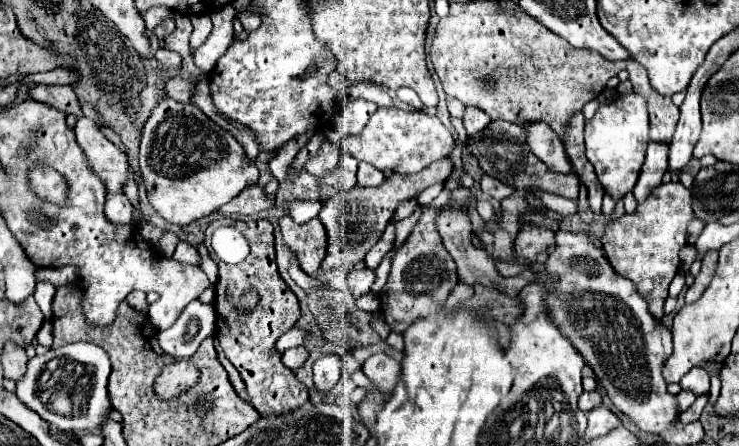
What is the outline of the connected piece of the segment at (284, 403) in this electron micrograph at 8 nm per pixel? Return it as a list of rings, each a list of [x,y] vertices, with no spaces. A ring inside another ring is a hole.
[[[218,219],[208,225],[206,229],[206,239],[204,245],[210,251],[210,257],[218,263],[220,275],[218,275],[218,285],[216,285],[216,313],[218,313],[218,325],[224,321],[224,329],[216,333],[226,357],[230,363],[240,371],[246,391],[250,397],[252,407],[260,413],[260,417],[266,415],[284,415],[290,413],[302,405],[306,405],[308,399],[308,389],[302,385],[294,373],[282,363],[280,353],[276,351],[276,341],[296,323],[300,317],[300,307],[296,295],[288,289],[288,285],[282,281],[278,275],[276,267],[276,251],[274,251],[274,225],[264,219],[264,221],[230,221],[230,219]],[[222,225],[232,225],[236,227],[250,243],[250,255],[236,265],[228,265],[222,259],[216,257],[210,239],[212,231]],[[246,291],[256,291],[258,293],[258,305],[252,311],[242,311],[236,307],[236,303],[246,295]]]

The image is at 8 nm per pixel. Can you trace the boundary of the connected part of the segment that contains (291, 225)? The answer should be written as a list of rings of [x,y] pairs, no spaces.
[[[288,215],[280,219],[284,243],[298,255],[300,267],[314,277],[314,273],[320,269],[322,259],[326,257],[326,247],[328,247],[328,237],[326,229],[320,223],[320,219],[312,219],[304,225],[294,223]]]

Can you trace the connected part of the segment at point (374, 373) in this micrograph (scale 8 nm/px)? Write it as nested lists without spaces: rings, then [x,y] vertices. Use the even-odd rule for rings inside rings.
[[[376,353],[364,361],[362,371],[380,393],[390,393],[398,377],[400,363],[386,353]]]

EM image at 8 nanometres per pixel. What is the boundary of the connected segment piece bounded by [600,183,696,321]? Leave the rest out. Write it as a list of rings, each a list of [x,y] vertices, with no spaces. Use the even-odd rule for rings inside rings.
[[[662,183],[642,205],[638,205],[634,215],[624,215],[618,221],[610,221],[604,237],[600,239],[614,271],[636,283],[638,293],[646,299],[656,321],[664,315],[662,307],[668,297],[668,285],[680,271],[682,263],[678,253],[686,245],[688,223],[694,217],[690,191],[682,183]]]

